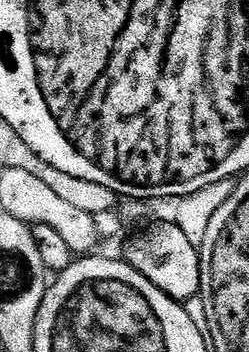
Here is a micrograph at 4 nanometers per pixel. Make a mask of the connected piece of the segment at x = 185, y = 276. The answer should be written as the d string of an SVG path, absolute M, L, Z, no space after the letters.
M174 223L152 225L141 233L136 233L124 245L123 260L127 261L134 271L146 275L154 287L178 302L189 301L200 292L200 251L197 245L186 239L182 227Z

